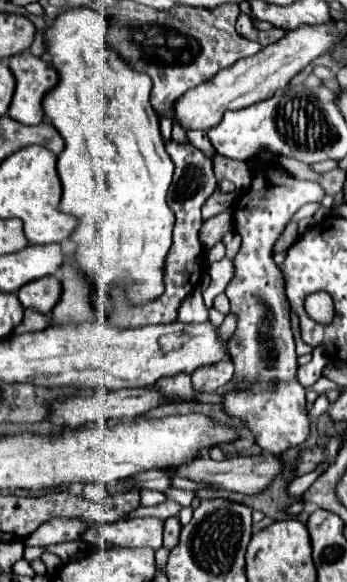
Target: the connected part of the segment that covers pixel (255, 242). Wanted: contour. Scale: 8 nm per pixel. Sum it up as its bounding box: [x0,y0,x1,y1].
[225,167,325,453]

